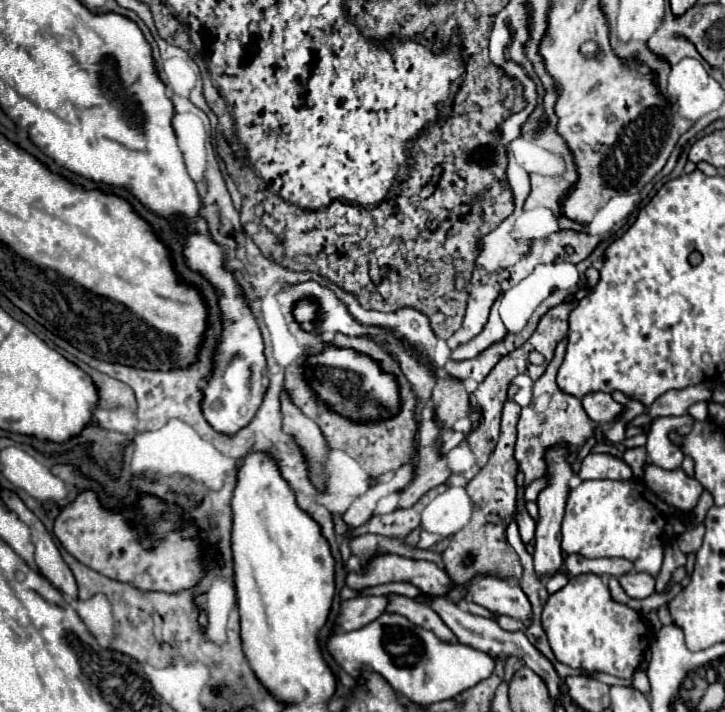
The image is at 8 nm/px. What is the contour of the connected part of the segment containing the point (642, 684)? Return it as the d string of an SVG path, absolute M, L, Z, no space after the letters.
M638 670L638 672L634 674L632 688L640 690L640 692L644 692L644 694L648 694L648 692L650 692L650 682L648 682L648 676L646 676L646 672L644 672L644 670Z

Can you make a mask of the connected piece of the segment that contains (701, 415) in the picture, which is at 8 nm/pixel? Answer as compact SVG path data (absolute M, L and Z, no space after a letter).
M705 401L698 402L688 409L688 414L690 414L694 420L705 421L709 417L708 403Z

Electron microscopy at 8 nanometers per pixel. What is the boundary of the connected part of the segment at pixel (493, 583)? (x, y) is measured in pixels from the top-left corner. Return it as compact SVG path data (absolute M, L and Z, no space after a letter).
M480 576L468 584L468 592L480 606L488 608L498 616L510 616L520 620L526 628L532 622L532 606L522 588L510 580L498 576Z

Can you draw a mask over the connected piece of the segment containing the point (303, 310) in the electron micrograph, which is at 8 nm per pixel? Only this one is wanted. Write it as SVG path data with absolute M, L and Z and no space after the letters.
M302 298L302 300L298 300L294 304L294 310L292 310L294 320L306 332L312 332L312 330L318 328L318 324L320 324L318 314L320 314L320 306L318 306L318 302L314 298Z

